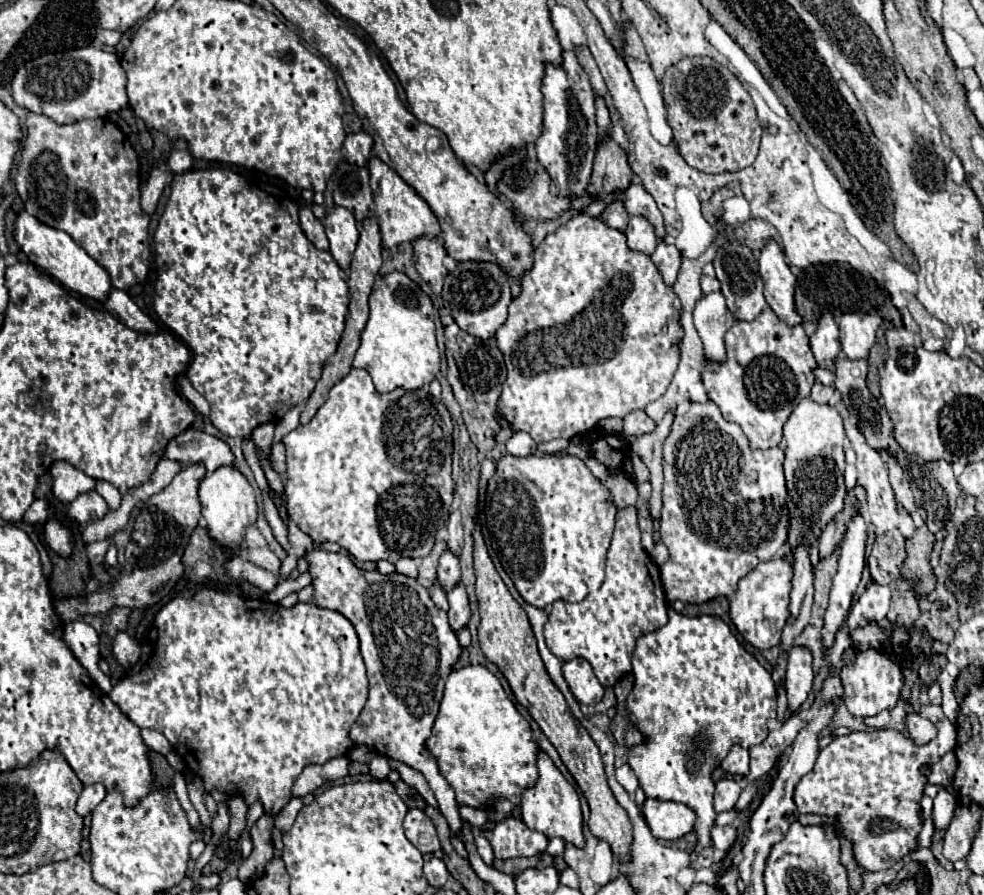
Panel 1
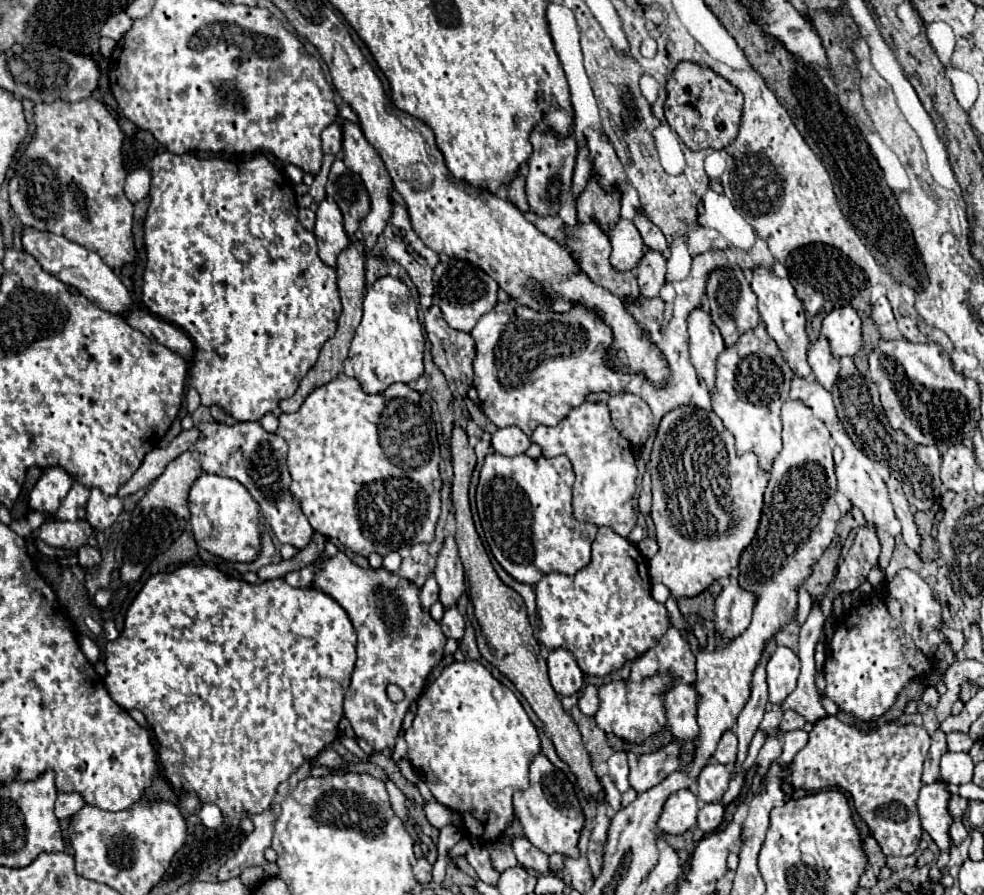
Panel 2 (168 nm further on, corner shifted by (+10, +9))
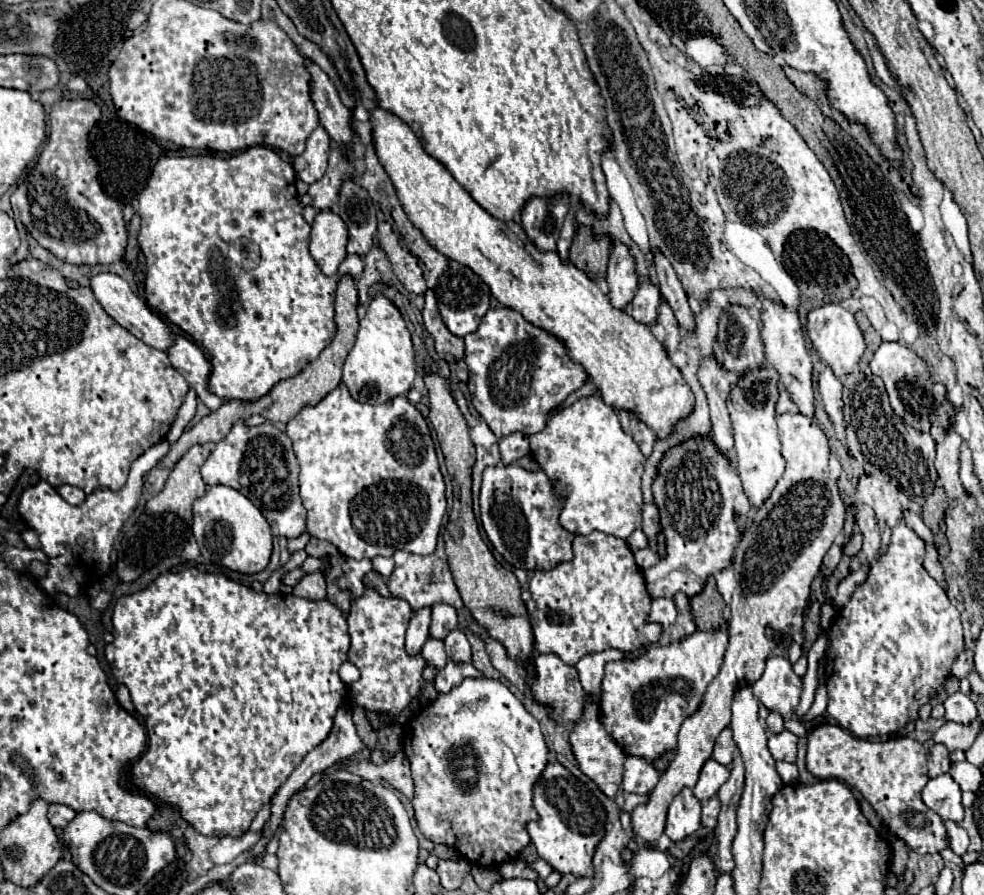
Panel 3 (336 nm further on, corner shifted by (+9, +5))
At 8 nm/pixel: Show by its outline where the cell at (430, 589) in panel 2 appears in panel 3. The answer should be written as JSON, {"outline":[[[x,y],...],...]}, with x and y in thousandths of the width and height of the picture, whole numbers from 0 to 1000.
{"outline":[[[438,680],[420,685],[416,701],[414,701],[414,709],[412,709],[414,732],[426,732],[428,730],[428,723],[436,712],[436,696],[438,696]]]}

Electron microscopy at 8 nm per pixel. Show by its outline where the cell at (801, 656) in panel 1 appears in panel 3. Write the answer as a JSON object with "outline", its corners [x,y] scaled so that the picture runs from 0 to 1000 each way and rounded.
{"outline":[[[782,734],[775,754],[765,763],[769,781],[786,797],[796,799],[796,810],[800,817],[816,823],[818,812],[810,806],[808,792],[812,788],[816,763],[806,752],[806,743],[798,734]]]}

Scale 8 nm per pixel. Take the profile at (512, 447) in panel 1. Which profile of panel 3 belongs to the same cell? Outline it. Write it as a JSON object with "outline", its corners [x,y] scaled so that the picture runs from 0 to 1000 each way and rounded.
{"outline":[[[521,484],[521,486],[509,488],[509,491],[507,491],[507,502],[509,502],[509,515],[511,515],[513,520],[521,520],[521,517],[525,517],[532,508],[538,506],[536,486]]]}

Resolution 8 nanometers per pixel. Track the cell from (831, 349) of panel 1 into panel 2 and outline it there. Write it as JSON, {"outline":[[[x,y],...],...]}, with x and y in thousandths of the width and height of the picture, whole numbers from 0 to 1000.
{"outline":[[[833,374],[821,390],[821,406],[827,415],[827,421],[843,437],[846,430],[852,423],[852,415],[854,415],[854,403],[846,397],[843,392],[843,383],[837,374]]]}

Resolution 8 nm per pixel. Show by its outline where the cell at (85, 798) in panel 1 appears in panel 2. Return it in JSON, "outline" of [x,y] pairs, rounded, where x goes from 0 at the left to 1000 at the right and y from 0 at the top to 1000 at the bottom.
{"outline":[[[61,886],[57,893],[57,913],[71,915],[77,906],[85,902],[85,891],[81,886]]]}

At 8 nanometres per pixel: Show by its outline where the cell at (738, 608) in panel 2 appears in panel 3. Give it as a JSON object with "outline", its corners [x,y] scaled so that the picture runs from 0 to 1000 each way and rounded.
{"outline":[[[706,705],[690,716],[678,721],[662,721],[655,730],[643,736],[621,739],[615,743],[615,756],[611,761],[611,806],[615,817],[625,826],[625,830],[635,839],[635,844],[647,844],[664,853],[676,839],[688,835],[688,817],[692,808],[702,801],[714,785],[718,765],[729,756],[735,732],[739,725],[739,705]]]}

